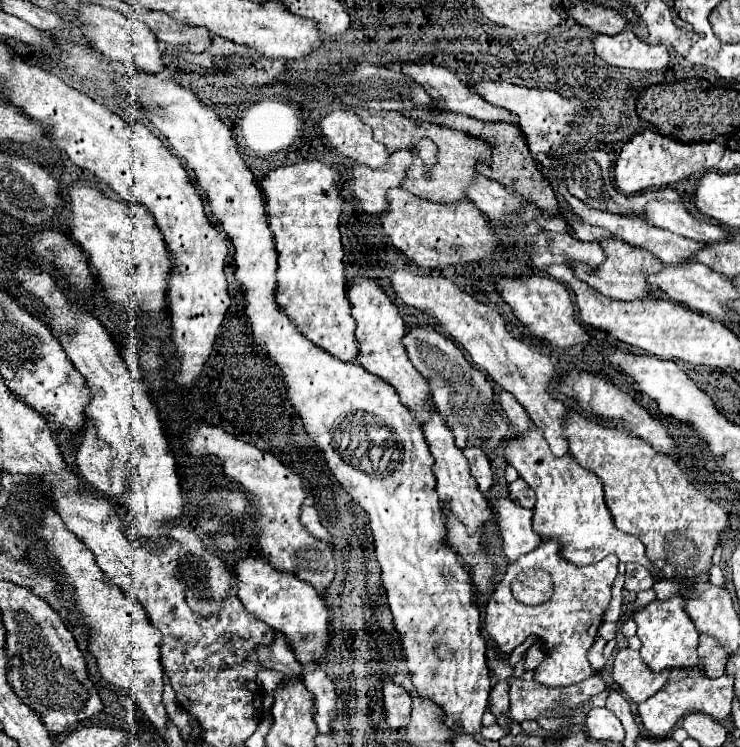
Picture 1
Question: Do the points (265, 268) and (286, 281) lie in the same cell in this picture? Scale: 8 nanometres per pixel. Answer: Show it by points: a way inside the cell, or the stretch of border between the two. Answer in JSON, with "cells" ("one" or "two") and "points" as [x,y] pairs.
{"cells":"two","points":[[267,214],[269,228],[274,236],[275,250],[277,250],[278,254],[274,299],[279,305],[280,311],[293,322],[302,334]]}

